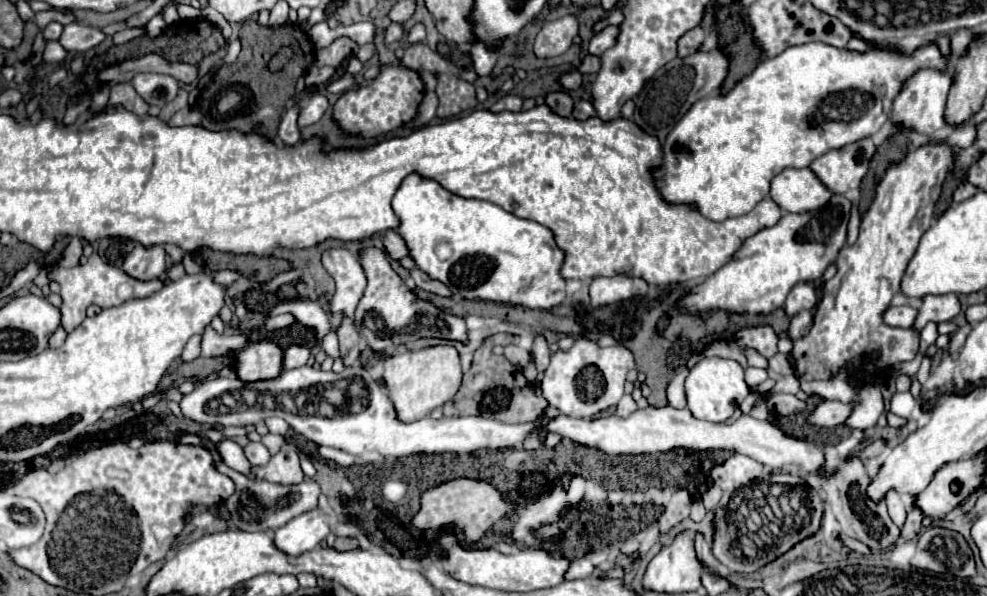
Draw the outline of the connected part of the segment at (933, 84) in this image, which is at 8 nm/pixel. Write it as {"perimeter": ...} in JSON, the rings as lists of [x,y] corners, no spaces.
{"perimeter":[[[921,69],[917,71],[905,85],[903,91],[895,97],[893,101],[893,111],[889,121],[893,123],[895,131],[917,131],[917,133],[925,133],[927,137],[939,137],[945,135],[948,130],[952,130],[952,126],[945,123],[945,101],[947,101],[947,91],[951,87],[951,73],[943,73],[943,71],[933,71],[933,69]]]}

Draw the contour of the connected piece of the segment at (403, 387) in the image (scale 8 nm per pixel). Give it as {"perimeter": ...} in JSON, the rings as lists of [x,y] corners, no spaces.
{"perimeter":[[[431,347],[421,351],[405,351],[385,359],[383,381],[389,389],[389,399],[395,407],[399,421],[411,423],[431,415],[433,409],[443,407],[455,397],[461,385],[461,363],[459,353],[453,347]]]}

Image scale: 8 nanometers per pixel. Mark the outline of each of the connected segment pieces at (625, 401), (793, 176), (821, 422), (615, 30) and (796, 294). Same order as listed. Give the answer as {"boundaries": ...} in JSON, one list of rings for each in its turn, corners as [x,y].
{"boundaries":[[[[623,395],[621,397],[621,401],[617,403],[617,417],[627,417],[629,413],[633,413],[633,411],[637,411],[637,405],[635,405],[635,401],[631,399],[631,395]]],[[[783,169],[773,181],[769,197],[787,213],[807,213],[823,207],[831,191],[817,179],[817,175],[805,169]]],[[[821,401],[807,415],[807,423],[817,425],[817,427],[837,427],[851,415],[853,409],[855,409],[855,403],[843,405],[839,401]]],[[[607,25],[605,29],[601,29],[601,31],[591,39],[589,53],[591,53],[591,55],[603,55],[609,47],[613,47],[613,43],[617,41],[617,35],[619,35],[619,27]]],[[[799,283],[787,295],[785,313],[791,319],[793,315],[797,315],[803,309],[809,309],[809,311],[815,309],[815,305],[817,305],[817,289],[813,287],[813,283]]]]}

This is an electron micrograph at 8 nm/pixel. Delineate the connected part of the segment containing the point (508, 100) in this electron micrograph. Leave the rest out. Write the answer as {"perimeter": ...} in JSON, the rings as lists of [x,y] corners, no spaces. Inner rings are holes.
{"perimeter":[[[505,95],[505,97],[501,97],[489,111],[491,111],[491,113],[501,113],[501,111],[513,111],[513,113],[517,113],[517,111],[521,109],[521,103],[523,103],[521,97]]]}

